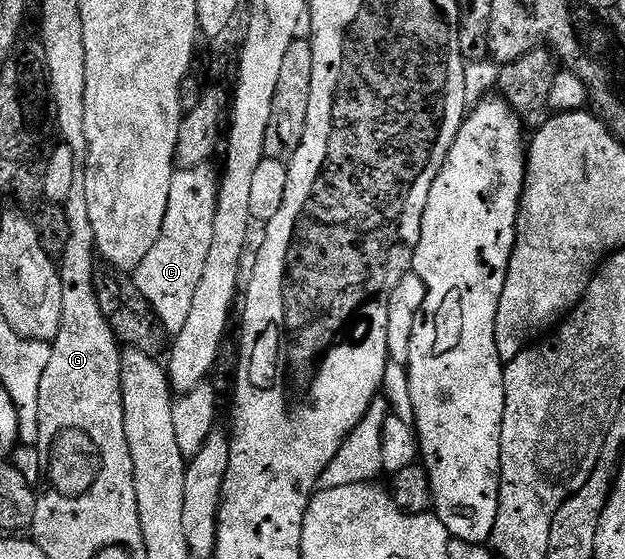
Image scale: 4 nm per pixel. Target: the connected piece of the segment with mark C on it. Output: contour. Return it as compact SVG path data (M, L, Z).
M209 164L190 166L174 173L163 232L155 248L151 248L151 252L135 271L142 296L151 305L157 306L158 312L165 317L166 324L174 328L185 324L195 288L199 288L199 280L207 264L207 252L211 252L211 240L215 236L219 174L211 167Z

